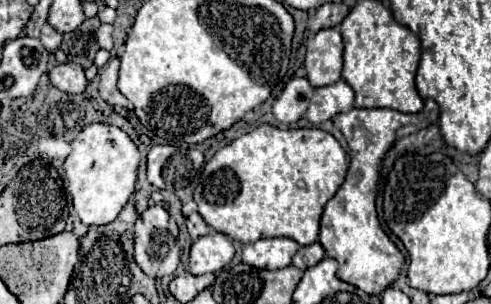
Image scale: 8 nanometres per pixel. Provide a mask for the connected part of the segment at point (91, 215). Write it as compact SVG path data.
M92 123L80 131L80 135L72 141L72 153L64 161L64 171L74 209L84 225L108 225L118 217L134 193L138 163L140 151L122 129Z

